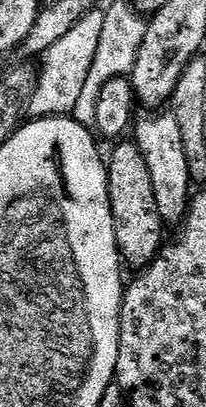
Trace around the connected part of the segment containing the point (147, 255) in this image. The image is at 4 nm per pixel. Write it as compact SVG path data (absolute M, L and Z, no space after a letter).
M132 140L119 141L115 146L118 147L111 152L110 158L108 154L105 167L116 244L121 261L127 267L145 268L163 249L164 223L156 204L156 192L152 192L152 176L148 176L148 164L144 164L140 148Z

